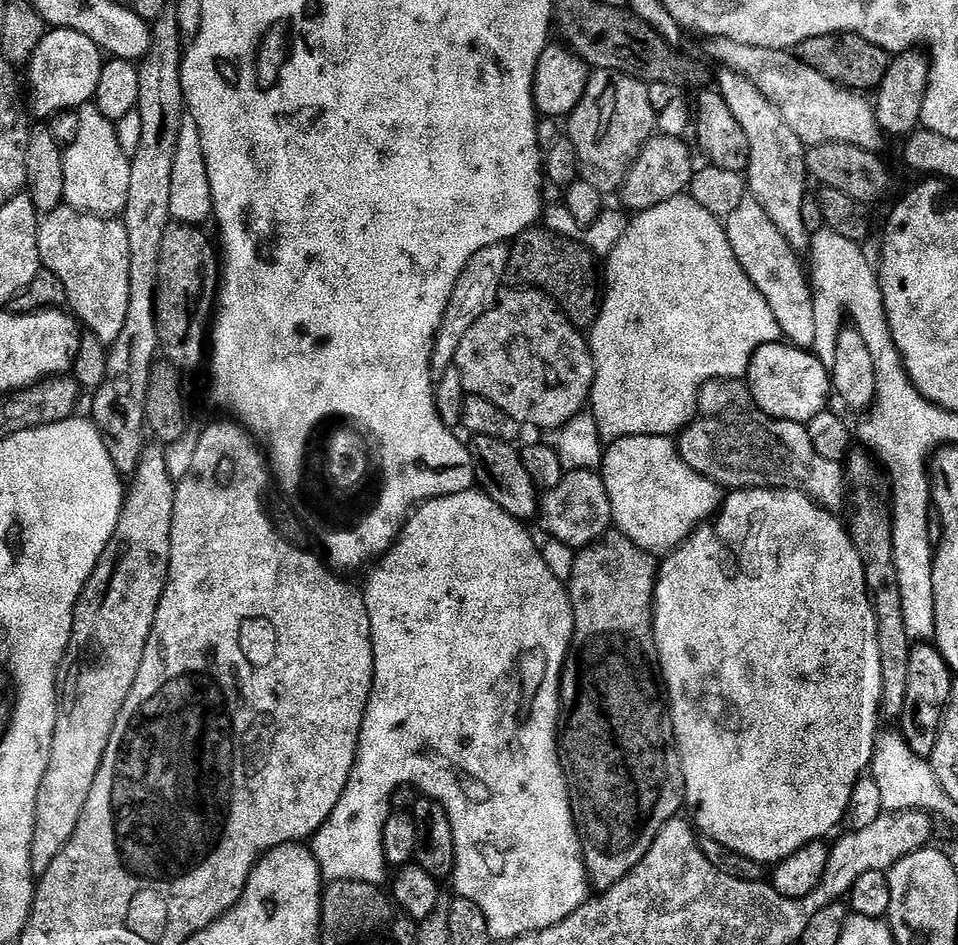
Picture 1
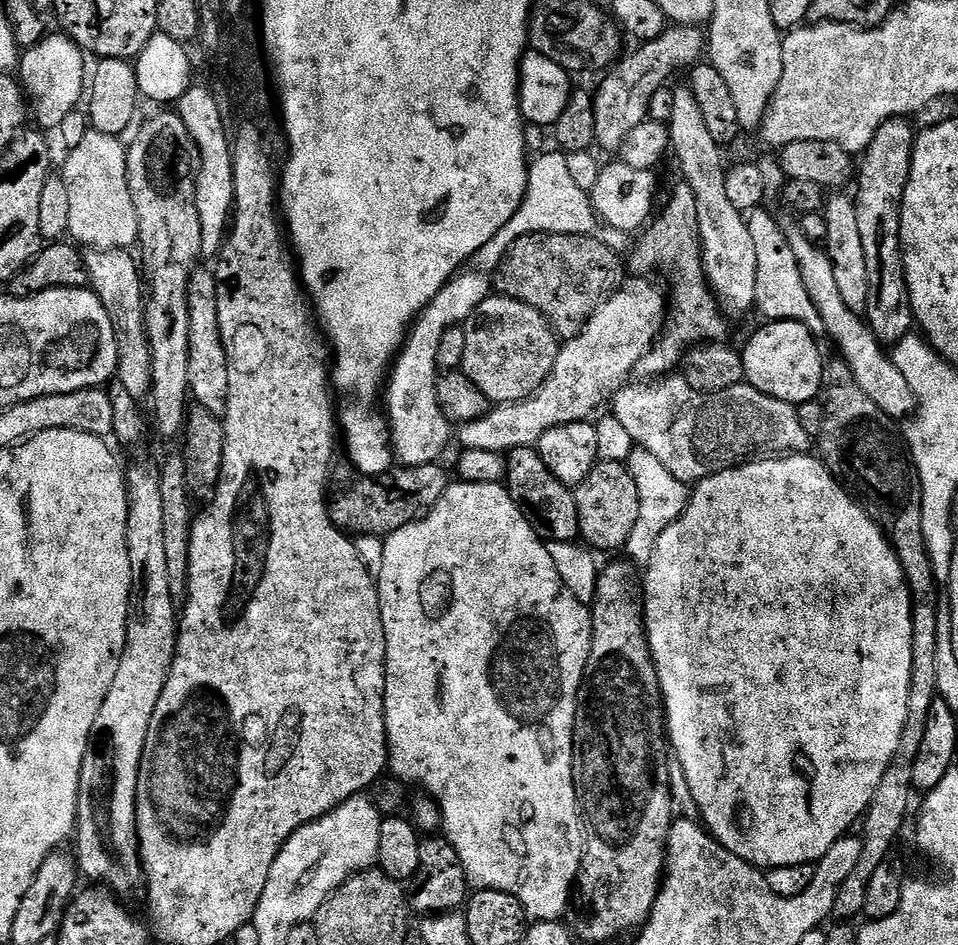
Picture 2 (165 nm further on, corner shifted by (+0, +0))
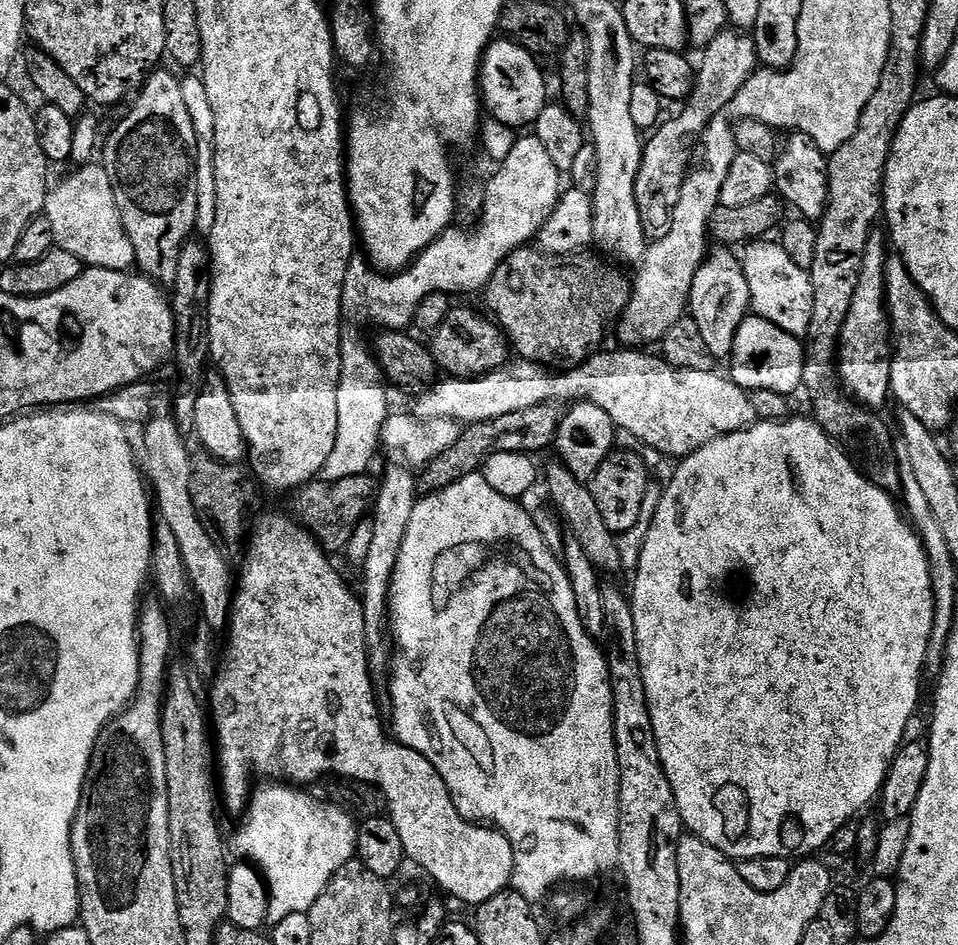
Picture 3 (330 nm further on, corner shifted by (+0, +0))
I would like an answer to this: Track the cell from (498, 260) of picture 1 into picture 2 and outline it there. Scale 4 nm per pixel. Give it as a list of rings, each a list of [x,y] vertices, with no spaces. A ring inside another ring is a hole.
[[[476,268],[470,269],[469,272],[463,272],[461,271],[454,275],[451,280],[447,280],[442,286],[442,290],[438,290],[438,294],[434,294],[434,298],[426,305],[424,311],[416,317],[394,365],[391,367],[390,379],[386,384],[386,392],[388,388],[388,416],[386,412],[386,420],[390,425],[390,448],[395,459],[397,456],[400,459],[397,461],[409,468],[439,461],[440,455],[444,452],[444,447],[448,444],[448,427],[450,424],[445,419],[443,410],[440,409],[439,399],[436,397],[436,383],[440,368],[438,350],[441,346],[441,340],[446,334],[446,330],[467,322],[474,314],[474,310],[478,310],[478,306],[482,306],[484,299],[493,295],[494,292],[493,277],[491,280],[486,273],[479,272]]]

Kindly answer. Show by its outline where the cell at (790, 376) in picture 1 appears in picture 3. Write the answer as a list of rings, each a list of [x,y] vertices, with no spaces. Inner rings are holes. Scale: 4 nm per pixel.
[[[755,314],[749,315],[742,322],[734,338],[734,350],[730,357],[732,372],[730,378],[739,388],[757,392],[774,390],[792,394],[804,382],[804,346],[797,337],[786,330],[766,322]]]

